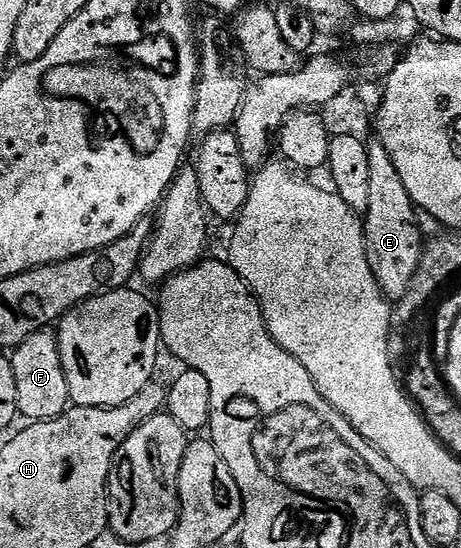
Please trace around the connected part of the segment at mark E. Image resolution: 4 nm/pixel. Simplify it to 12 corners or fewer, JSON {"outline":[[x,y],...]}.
{"outline":[[370,139],[365,253],[396,302],[421,265],[418,209],[391,154]]}

